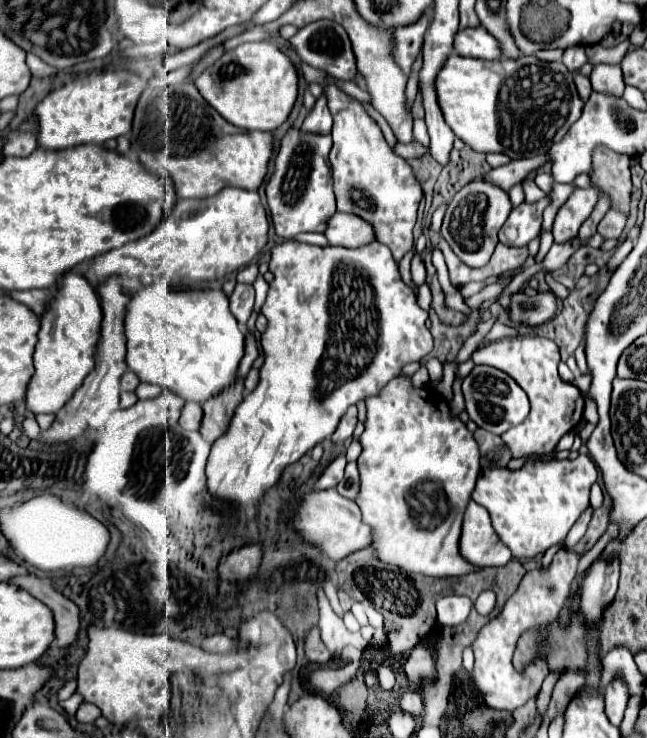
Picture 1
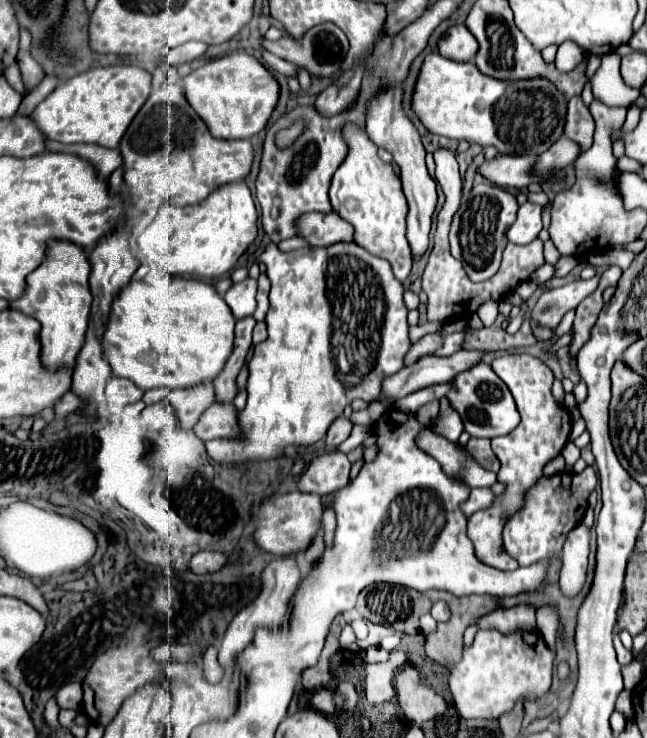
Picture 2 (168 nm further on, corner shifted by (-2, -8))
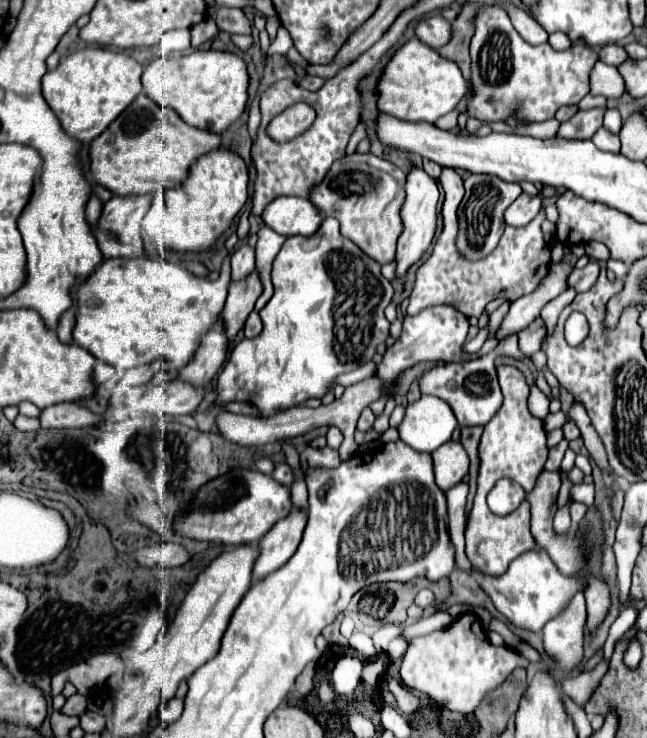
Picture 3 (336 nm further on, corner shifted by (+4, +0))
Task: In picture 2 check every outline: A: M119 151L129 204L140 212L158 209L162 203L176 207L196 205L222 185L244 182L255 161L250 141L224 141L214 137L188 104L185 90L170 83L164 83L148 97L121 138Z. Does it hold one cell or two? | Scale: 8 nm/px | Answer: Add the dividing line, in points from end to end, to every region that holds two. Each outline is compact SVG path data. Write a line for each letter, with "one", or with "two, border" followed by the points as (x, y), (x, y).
A: one

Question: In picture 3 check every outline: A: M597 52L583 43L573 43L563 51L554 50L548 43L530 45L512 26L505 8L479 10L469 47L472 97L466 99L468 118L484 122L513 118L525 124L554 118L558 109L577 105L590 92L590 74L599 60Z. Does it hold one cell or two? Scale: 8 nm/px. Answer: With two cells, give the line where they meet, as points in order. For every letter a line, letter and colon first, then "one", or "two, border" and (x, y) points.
A: one

